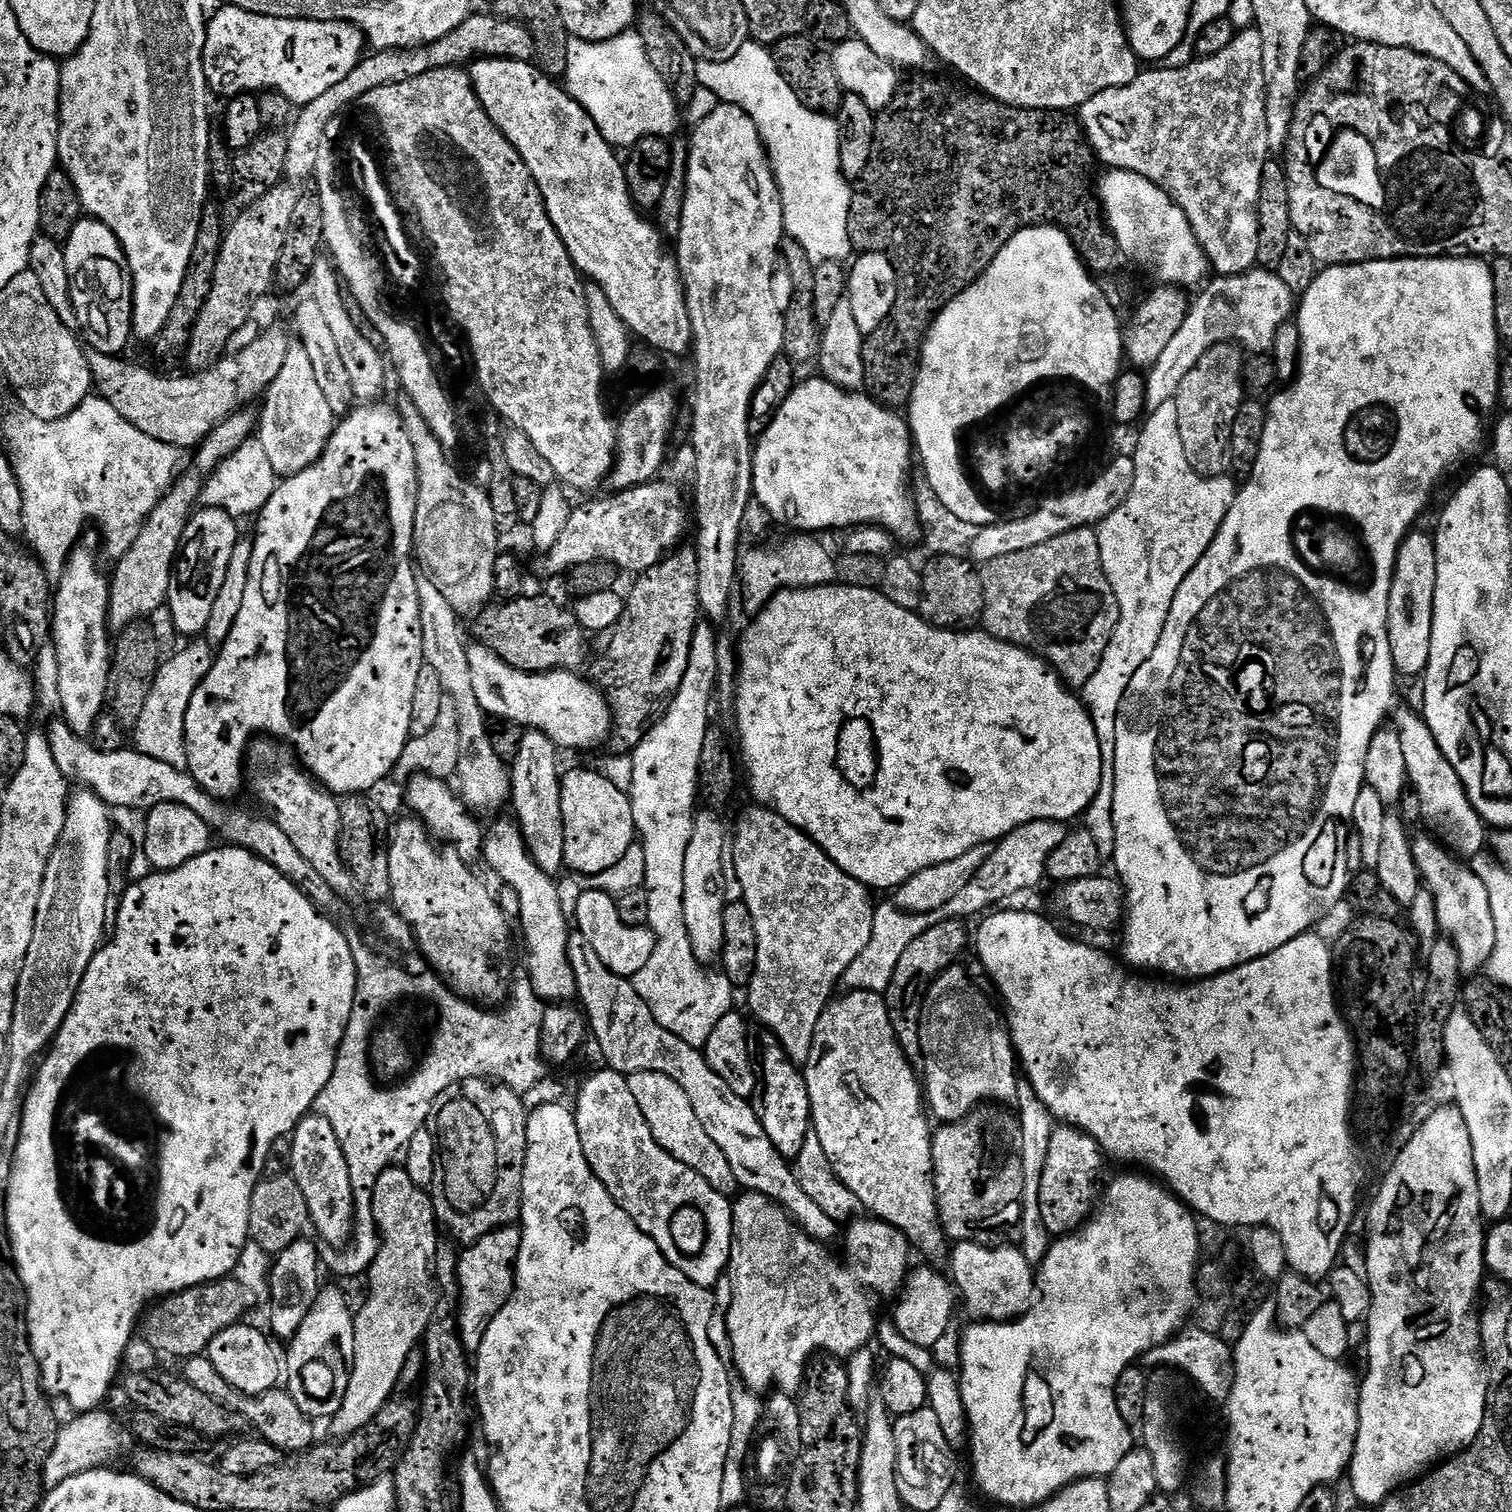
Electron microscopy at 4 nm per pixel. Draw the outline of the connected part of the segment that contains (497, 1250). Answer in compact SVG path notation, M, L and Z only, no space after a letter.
M516 1226L498 1228L486 1234L481 1240L467 1245L458 1256L458 1275L460 1277L460 1307L458 1327L464 1351L474 1354L480 1349L482 1338L490 1322L506 1306L516 1286L516 1263L520 1253L520 1229Z

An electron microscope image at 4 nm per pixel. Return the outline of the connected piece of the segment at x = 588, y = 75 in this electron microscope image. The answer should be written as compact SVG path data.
M629 30L621 36L595 44L589 40L569 39L568 65L563 74L568 80L566 91L590 114L594 126L613 149L631 150L645 138L664 134L678 101L662 82L662 74L650 66L646 46L642 46L639 31Z

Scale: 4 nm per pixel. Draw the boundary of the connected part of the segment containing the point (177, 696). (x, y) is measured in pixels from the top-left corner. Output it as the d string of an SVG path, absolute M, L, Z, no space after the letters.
M204 638L191 639L187 644L189 645L178 654L179 662L167 657L161 663L147 696L142 715L132 729L135 751L143 756L154 758L155 761L166 762L167 765L174 766L180 771L189 769L184 740L188 704L206 674L212 669L214 659L212 654L204 656L202 654L202 650L208 646Z

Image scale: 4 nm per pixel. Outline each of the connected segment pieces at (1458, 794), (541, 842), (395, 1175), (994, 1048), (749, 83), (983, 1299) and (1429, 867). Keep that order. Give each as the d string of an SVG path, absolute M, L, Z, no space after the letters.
M1419 715L1404 716L1398 725L1402 754L1406 758L1406 770L1408 780L1416 787L1420 795L1420 812L1428 824L1433 824L1441 832L1443 843L1457 857L1471 858L1485 851L1486 848L1486 825L1480 816L1472 809L1468 796L1464 793L1460 779L1456 771L1440 752L1429 731Z
M531 730L523 733L520 749L516 752L516 761L512 764L512 788L510 784L510 804L516 807L515 823L524 835L524 844L528 853L540 869L556 874L565 867L564 823L562 822L562 802L560 801L561 769L556 769L558 749L552 740L541 732Z
M388 1167L374 1184L372 1206L373 1218L378 1226L382 1226L382 1242L385 1246L385 1255L390 1255L392 1268L397 1276L372 1276L368 1280L368 1297L364 1300L360 1312L354 1316L354 1354L350 1358L350 1371L348 1385L346 1386L346 1398L342 1398L342 1406L331 1417L333 1437L347 1438L356 1432L361 1432L378 1413L384 1409L385 1404L393 1399L396 1383L412 1356L412 1351L417 1351L418 1345L424 1339L424 1331L434 1314L438 1289L431 1274L435 1269L436 1254L440 1245L440 1238L436 1230L440 1228L436 1217L436 1209L430 1198L424 1198L421 1204L414 1201L404 1201L404 1192L413 1191L415 1184L410 1178L405 1167Z
M953 966L940 973L935 980L928 986L928 991L922 997L922 1007L920 1009L920 1022L918 1025L918 1037L920 1036L920 1056L924 1059L924 1072L922 1068L922 1092L926 1097L927 1107L931 1115L937 1116L940 1122L944 1124L955 1124L957 1120L963 1120L965 1116L971 1114L975 1108L981 1107L985 1102L995 1102L1000 1106L1012 1106L1017 1103L1016 1095L1020 1092L1020 1084L1016 1081L1016 1072L1018 1076L1018 1057L1016 1050L1012 1046L1012 1038L1006 1027L1005 1021L998 1013L992 1009L992 1004L972 985L972 980L966 973L960 969L960 966Z
M753 40L743 41L733 58L711 63L706 67L704 65L697 67L697 85L712 91L723 103L736 104L744 108L758 126L760 139L764 141L769 163L776 176L776 184L780 187L785 233L795 238L806 250L813 265L827 260L847 261L847 256L851 257L854 252L848 237L848 215L852 205L853 189L840 171L840 128L835 117L810 111L801 102L782 78L776 63L773 62L771 51L765 45Z
M957 1243L951 1249L951 1279L964 1295L968 1312L980 1322L1011 1322L1024 1315L1034 1300L1038 1284L1034 1279L1034 1268L1013 1246L989 1246L986 1244Z
M1420 836L1411 841L1412 856L1423 887L1436 907L1440 932L1452 941L1461 973L1476 972L1487 965L1495 948L1495 926L1486 888L1467 863L1461 862L1443 843Z

